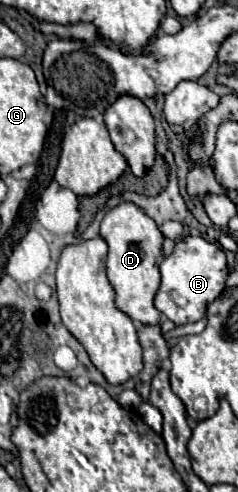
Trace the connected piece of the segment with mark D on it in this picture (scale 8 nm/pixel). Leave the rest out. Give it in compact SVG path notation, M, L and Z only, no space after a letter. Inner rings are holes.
M119 203L101 221L101 237L109 245L107 277L115 287L117 307L137 323L159 323L161 313L155 309L153 297L161 283L159 263L163 261L163 233L157 223L135 203Z

